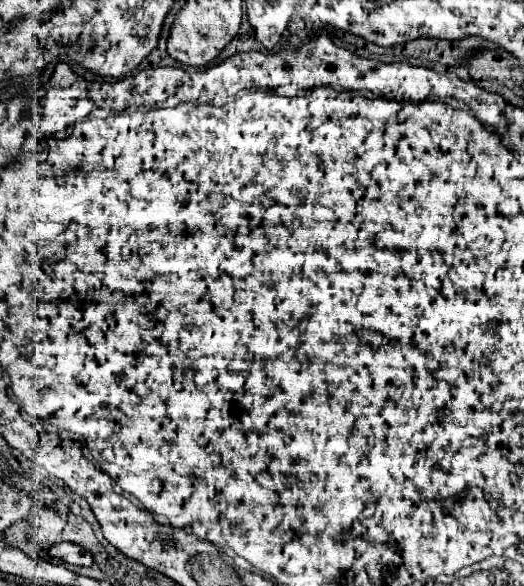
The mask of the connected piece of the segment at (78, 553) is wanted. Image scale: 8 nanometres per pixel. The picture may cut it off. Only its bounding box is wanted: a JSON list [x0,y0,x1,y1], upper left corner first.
[49,542,93,566]

